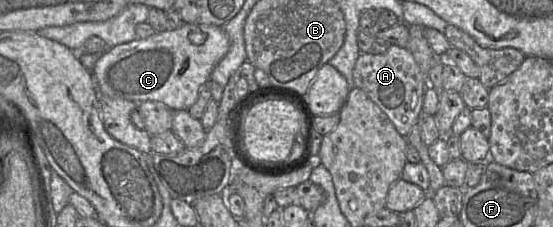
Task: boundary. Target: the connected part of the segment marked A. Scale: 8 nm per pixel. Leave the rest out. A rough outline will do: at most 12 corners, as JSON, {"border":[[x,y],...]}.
{"border":[[406,47],[361,53],[354,84],[407,137],[426,76]]}

